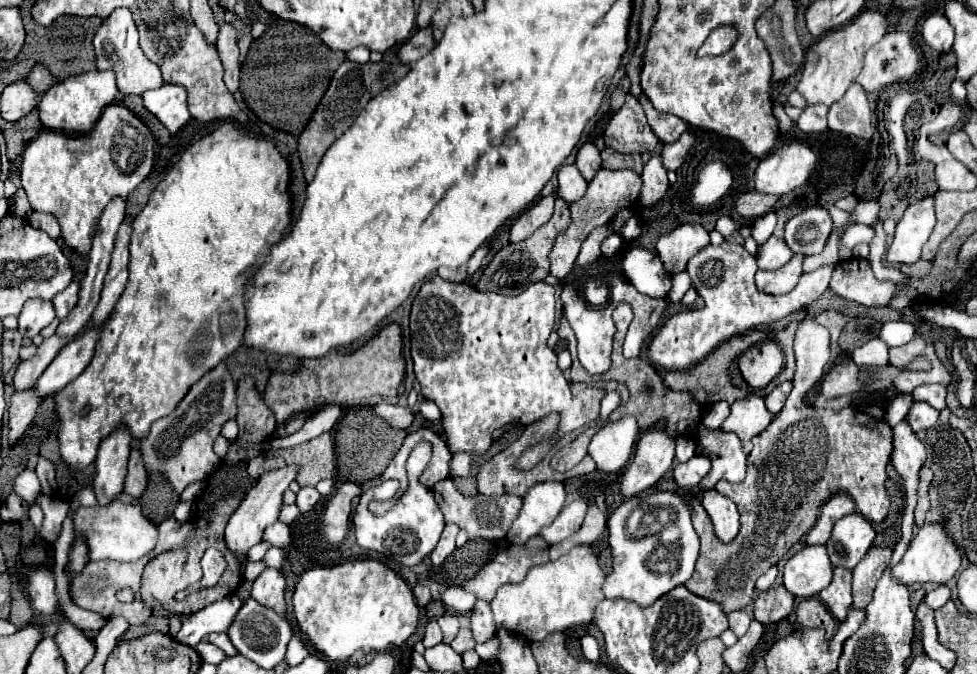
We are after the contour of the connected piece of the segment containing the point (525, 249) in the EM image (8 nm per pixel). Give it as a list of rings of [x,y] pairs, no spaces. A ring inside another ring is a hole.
[[[558,196],[556,198],[556,210],[554,210],[554,216],[550,218],[550,222],[546,222],[542,228],[538,228],[530,238],[526,238],[518,244],[508,244],[506,248],[502,248],[492,258],[488,268],[484,270],[478,288],[488,290],[488,292],[496,292],[496,294],[516,296],[516,294],[524,292],[530,284],[534,284],[538,280],[546,280],[546,276],[550,274],[550,248],[554,246],[556,236],[562,234],[570,226],[570,220],[572,220],[570,204]]]

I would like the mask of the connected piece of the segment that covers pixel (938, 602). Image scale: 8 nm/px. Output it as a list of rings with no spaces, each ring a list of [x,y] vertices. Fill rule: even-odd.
[[[936,586],[936,588],[932,588],[932,590],[928,590],[928,592],[924,594],[924,602],[926,602],[932,610],[944,606],[948,600],[950,600],[950,590],[948,590],[948,586]]]

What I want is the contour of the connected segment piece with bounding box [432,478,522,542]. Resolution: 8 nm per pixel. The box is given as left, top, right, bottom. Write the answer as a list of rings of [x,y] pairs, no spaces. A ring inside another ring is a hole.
[[[446,478],[442,482],[438,482],[434,488],[434,498],[440,504],[446,522],[450,524],[458,524],[460,528],[464,528],[468,532],[468,540],[490,540],[490,542],[502,542],[506,538],[506,532],[510,528],[510,524],[518,518],[520,508],[522,508],[522,498],[506,494],[506,496],[498,496],[498,498],[488,498],[482,494],[476,496],[464,496],[456,484]]]

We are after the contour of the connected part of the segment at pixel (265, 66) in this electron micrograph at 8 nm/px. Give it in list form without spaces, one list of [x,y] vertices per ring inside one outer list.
[[[274,22],[252,42],[242,62],[240,92],[244,102],[262,122],[298,136],[320,104],[332,74],[346,60],[344,56],[344,52],[330,50],[318,34],[298,22]]]

